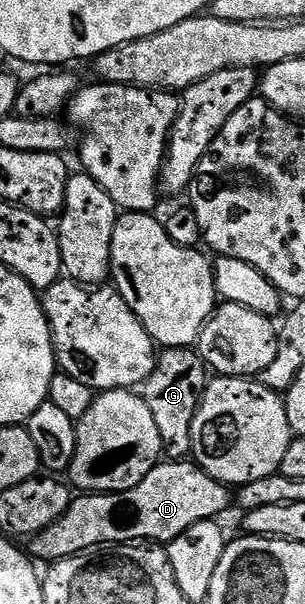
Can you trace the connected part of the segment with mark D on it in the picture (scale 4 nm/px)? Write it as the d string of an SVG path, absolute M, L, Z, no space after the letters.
M161 461L155 469L146 473L146 477L134 489L118 491L115 493L84 493L73 498L68 511L54 525L44 531L31 536L31 554L37 560L68 559L71 555L82 555L86 551L103 548L105 545L119 545L121 543L134 543L137 541L155 541L160 545L167 545L177 539L186 529L195 523L215 520L228 507L229 488L219 483L196 466L192 461Z

